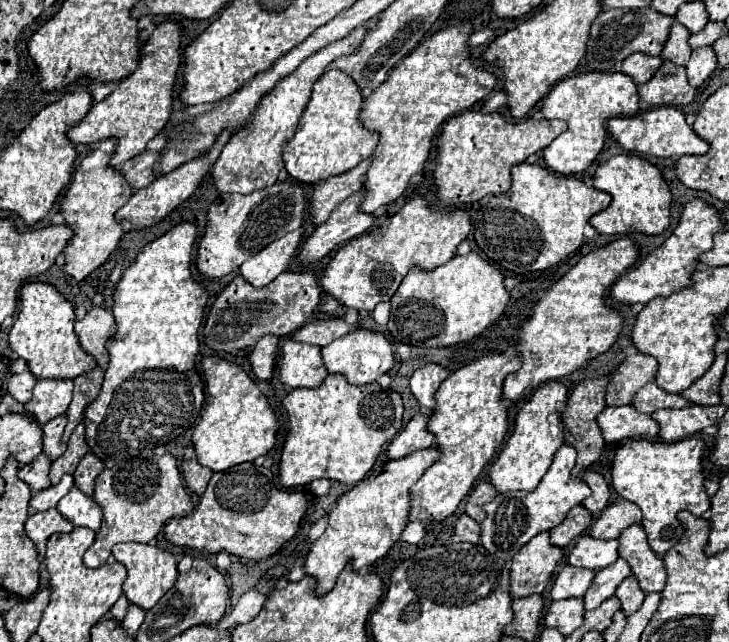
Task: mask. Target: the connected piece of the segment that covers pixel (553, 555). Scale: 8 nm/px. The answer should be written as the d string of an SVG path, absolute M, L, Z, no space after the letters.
M548 531L530 539L512 559L510 593L512 597L528 597L542 593L550 583L556 567L564 559L564 549L550 543Z

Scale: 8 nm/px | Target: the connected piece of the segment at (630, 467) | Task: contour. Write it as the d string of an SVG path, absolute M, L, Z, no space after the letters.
M688 437L676 443L638 439L622 445L612 463L612 487L624 499L642 509L642 525L652 551L664 555L684 535L678 523L678 511L688 509L694 515L704 515L710 509L710 495L704 487L702 459L706 443L698 437Z

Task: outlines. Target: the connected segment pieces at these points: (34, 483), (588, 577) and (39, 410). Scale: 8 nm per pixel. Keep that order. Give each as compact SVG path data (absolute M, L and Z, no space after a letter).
M40 453L38 459L34 459L34 463L28 463L26 467L20 467L18 477L22 481L26 481L32 491L46 489L46 487L50 487L50 479L48 479L50 465L52 465L52 461L48 459L48 455Z
M570 565L560 567L550 591L552 599L560 601L570 597L584 597L586 589L594 581L594 575L596 575L594 571L582 571L582 567L570 567Z
M38 379L34 395L26 405L26 413L34 415L40 425L52 417L66 413L72 399L72 381L68 379Z

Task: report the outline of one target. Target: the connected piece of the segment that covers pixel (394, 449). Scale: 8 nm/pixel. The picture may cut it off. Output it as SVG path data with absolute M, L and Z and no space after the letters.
M416 413L410 423L394 437L394 441L388 447L388 459L400 459L410 455L418 449L428 449L434 445L434 435L426 431L426 423L430 419L430 413Z

